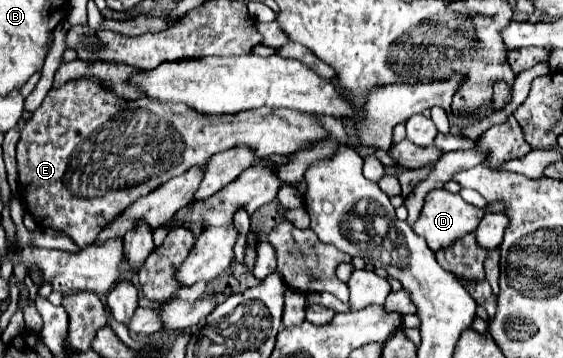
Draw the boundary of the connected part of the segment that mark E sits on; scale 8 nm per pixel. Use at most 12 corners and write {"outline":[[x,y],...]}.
{"outline":[[50,89],[16,145],[26,209],[80,247],[220,151],[328,133],[260,107],[200,115]]}

